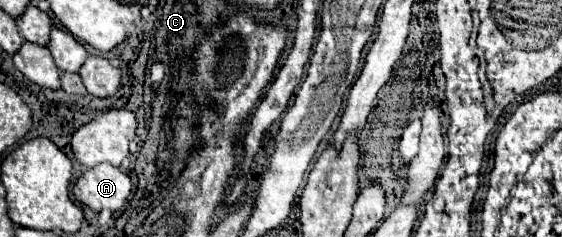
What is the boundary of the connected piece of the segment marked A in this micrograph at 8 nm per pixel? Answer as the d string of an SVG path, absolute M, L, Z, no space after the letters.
M99 163L87 169L73 185L73 195L79 203L99 213L103 209L117 211L125 205L131 193L129 175L109 163Z

